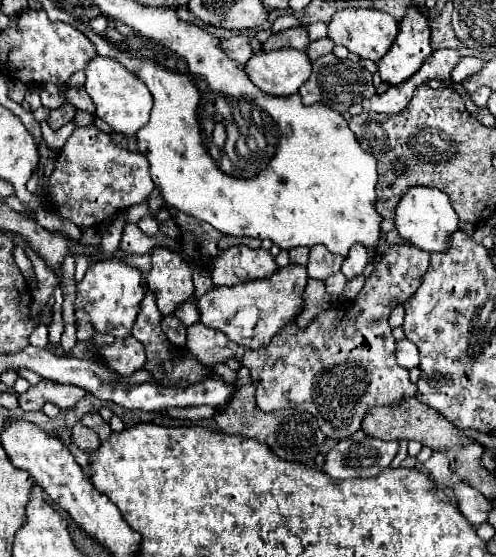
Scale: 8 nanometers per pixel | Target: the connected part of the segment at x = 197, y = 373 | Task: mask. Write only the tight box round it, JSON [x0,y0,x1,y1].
[133,277,207,385]

